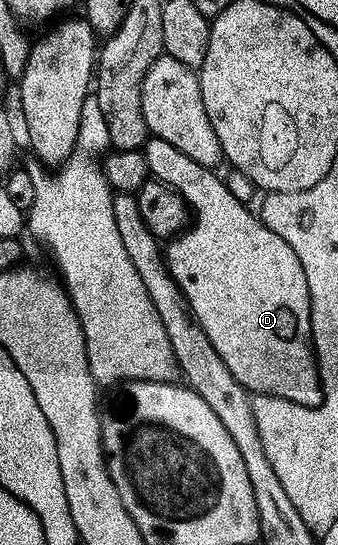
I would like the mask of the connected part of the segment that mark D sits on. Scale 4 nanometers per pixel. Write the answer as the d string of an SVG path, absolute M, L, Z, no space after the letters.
M149 137L142 147L142 153L148 165L149 175L176 190L184 198L189 211L194 212L194 217L191 219L187 229L167 243L166 261L168 272L184 294L192 317L195 318L202 332L209 337L210 342L217 349L218 355L225 361L226 367L229 368L230 372L246 391L252 394L278 396L279 398L285 398L288 402L297 402L300 406L318 406L322 391L320 388L320 373L316 371L316 360L311 344L310 292L306 284L306 272L302 272L302 264L298 260L298 256L294 256L294 248L290 248L290 244L286 244L286 240L282 240L282 236L278 236L278 232L270 232L270 228L266 228L266 224L260 221L253 211L251 214L251 209L247 205L240 203L234 198L233 193L227 187L225 179L220 174L219 176L216 175L217 171L215 169L198 164L198 160L190 160L190 156L186 156L186 152L178 152L178 148L174 148L174 144L166 144L166 140L161 138Z

